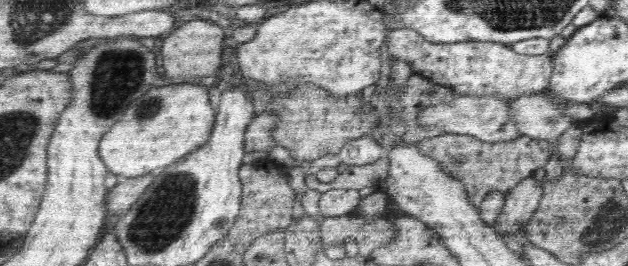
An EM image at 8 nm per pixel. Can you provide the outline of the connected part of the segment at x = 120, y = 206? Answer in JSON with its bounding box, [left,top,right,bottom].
[106,172,157,214]

